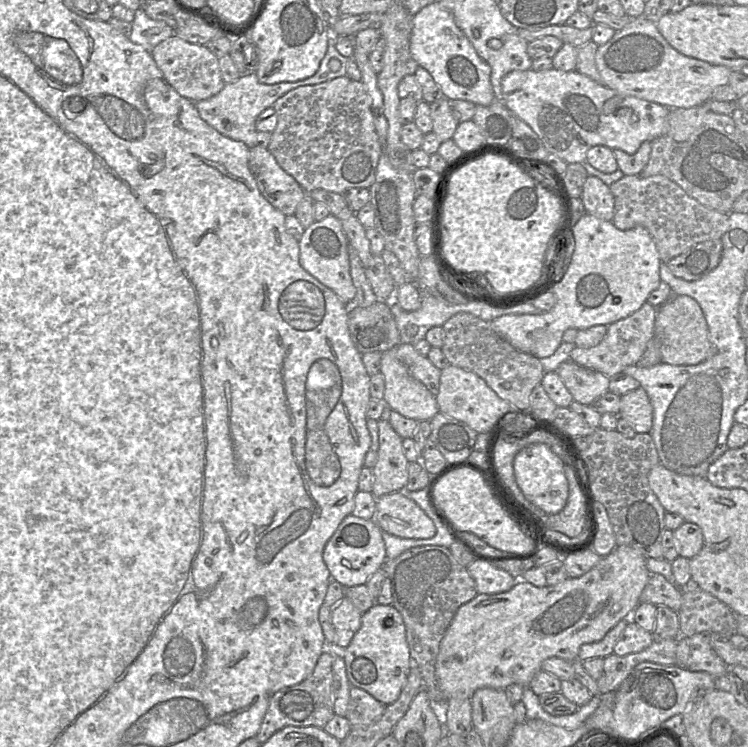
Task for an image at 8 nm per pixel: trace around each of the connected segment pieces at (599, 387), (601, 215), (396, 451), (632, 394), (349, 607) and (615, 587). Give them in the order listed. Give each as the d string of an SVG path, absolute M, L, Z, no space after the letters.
M571 360L561 363L556 372L571 393L573 400L591 405L609 391L610 378L601 372L582 367Z
M588 176L581 195L585 210L592 216L604 221L614 217L615 199L610 187L595 176Z
M387 418L378 421L379 450L373 467L372 494L376 498L405 491L408 482L408 460L404 455L402 438L393 429Z
M641 386L621 396L618 417L625 419L636 433L650 433L653 426L653 407Z
M346 596L332 608L332 624L336 633L335 650L344 650L349 646L361 627L362 614Z
M617 546L584 575L568 577L554 586L536 587L527 581L518 581L506 592L477 594L459 607L440 643L435 676L443 697L447 700L470 699L476 690L484 687L505 689L511 684L528 686L542 670L545 659L558 657L570 662L578 659L583 644L600 641L620 620L629 619L640 603L640 595L651 575L646 560L631 547Z

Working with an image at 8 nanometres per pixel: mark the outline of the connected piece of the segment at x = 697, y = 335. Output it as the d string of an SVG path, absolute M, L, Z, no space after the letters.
M672 295L656 307L654 336L660 341L662 362L672 365L696 365L713 355L705 315L698 302L687 295Z

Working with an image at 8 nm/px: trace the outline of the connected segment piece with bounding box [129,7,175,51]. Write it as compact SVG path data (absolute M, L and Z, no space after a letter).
M142 7L135 11L132 31L129 35L133 43L151 51L160 42L173 35L175 35L173 28L165 21L150 18Z

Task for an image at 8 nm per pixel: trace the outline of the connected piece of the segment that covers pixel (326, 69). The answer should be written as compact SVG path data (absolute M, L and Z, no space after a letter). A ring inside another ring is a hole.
M328 27L327 51L320 62L319 69L313 76L295 82L281 82L267 85L258 81L256 73L241 74L236 81L225 84L218 94L205 100L194 102L200 117L223 136L232 140L242 141L249 148L256 146L258 132L256 130L257 117L264 110L272 107L276 100L290 90L301 86L320 84L343 76L355 81L361 81L361 72L352 57L344 57L337 51L335 47L337 36L332 28ZM331 59L338 59L341 62L341 68L338 71L332 71L330 69L329 62Z

